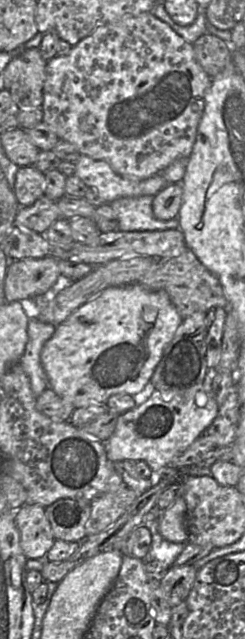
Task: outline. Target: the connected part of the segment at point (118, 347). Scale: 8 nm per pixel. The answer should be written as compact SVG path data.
M140 283L109 287L103 290L96 297L80 306L68 319L57 325L55 333L44 345L41 351L41 364L48 377L49 388L54 390L62 398L71 402L75 408L106 404L108 398L114 394L125 393L134 396L138 393L150 391L150 380L154 371L183 320L176 307L172 304L168 293L164 290L151 290Z

